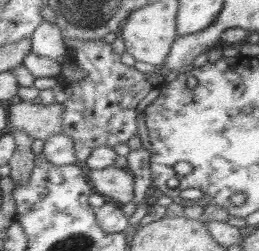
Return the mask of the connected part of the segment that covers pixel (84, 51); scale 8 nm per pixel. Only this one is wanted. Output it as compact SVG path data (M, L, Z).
M104 39L100 40L68 40L68 46L67 49L69 50L69 61L72 63L75 63L80 70L83 71L84 76L80 78L80 80L73 80L69 84L68 83L62 83L62 85L69 85L70 90L72 90L72 95L70 98L68 98L65 102L63 102L64 110L62 111L62 124L64 128L63 134L68 136L69 138L72 138L72 141L74 142L74 147L76 147L76 158L77 158L77 165L85 167L85 160L91 156L92 152L96 148L100 148L102 146L108 146L110 148L114 148L117 145L120 144L126 144L130 138L138 134L138 128L137 128L137 122L136 117L139 115L136 112L136 106L138 106L138 103L152 90L155 88L148 80L147 75L142 74L142 72L139 72L135 66L126 66L126 64L122 64L121 62L121 55L118 55L114 53L114 47L112 47L112 44L108 44L108 42L105 42Z

